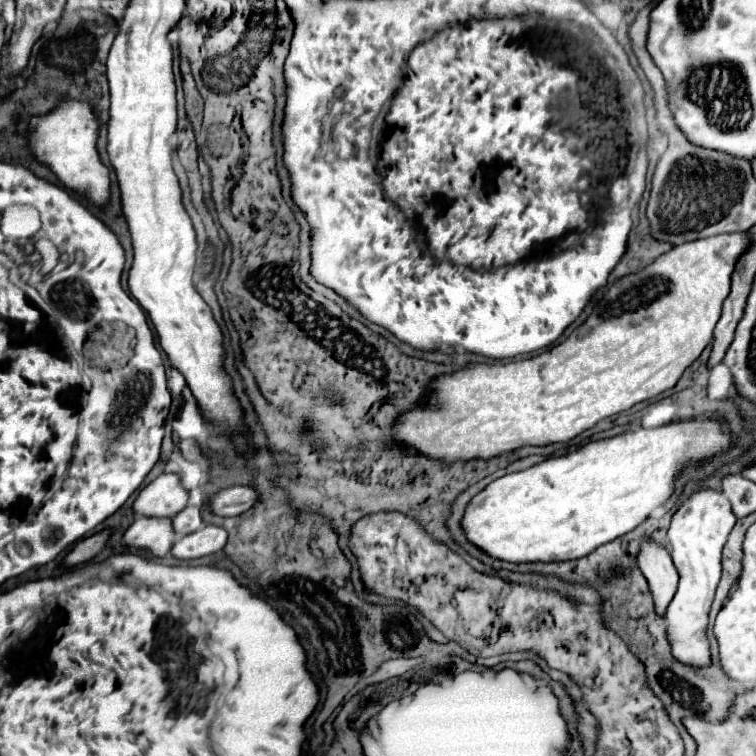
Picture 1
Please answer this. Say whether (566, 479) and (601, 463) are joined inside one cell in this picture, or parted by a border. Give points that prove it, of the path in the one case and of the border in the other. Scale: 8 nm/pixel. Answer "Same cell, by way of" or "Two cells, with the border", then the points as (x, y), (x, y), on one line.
Same cell, by way of (584, 469)

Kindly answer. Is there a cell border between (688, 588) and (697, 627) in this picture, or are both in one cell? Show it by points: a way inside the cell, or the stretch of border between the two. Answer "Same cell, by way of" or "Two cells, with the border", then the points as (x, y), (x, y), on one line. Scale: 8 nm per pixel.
Same cell, by way of (686, 610)

